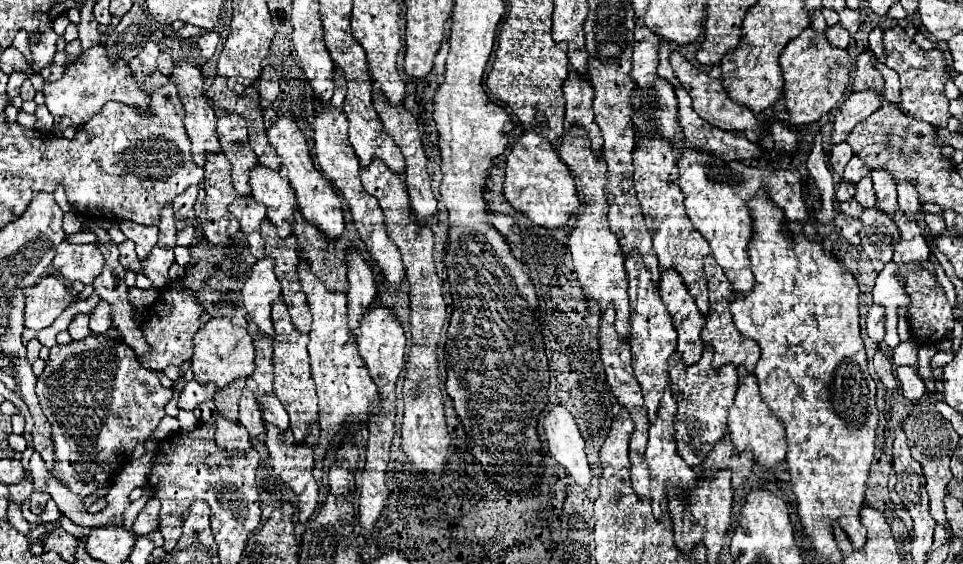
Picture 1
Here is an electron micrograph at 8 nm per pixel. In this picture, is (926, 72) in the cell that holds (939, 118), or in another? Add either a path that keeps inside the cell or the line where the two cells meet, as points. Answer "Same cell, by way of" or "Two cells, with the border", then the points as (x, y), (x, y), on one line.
Same cell, by way of (930, 118), (918, 98)

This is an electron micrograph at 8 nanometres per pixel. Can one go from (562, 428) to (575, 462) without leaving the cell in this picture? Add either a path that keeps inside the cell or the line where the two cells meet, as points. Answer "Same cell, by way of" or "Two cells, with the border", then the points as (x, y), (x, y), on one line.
Same cell, by way of (566, 447)

